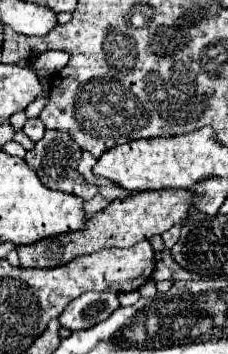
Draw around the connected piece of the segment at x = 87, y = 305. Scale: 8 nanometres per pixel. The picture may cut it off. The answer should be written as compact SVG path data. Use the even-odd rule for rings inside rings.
M85 292L79 298L75 298L65 312L59 316L59 322L63 328L77 332L77 330L87 330L95 326L97 322L103 322L117 310L119 302L115 294L109 292Z

